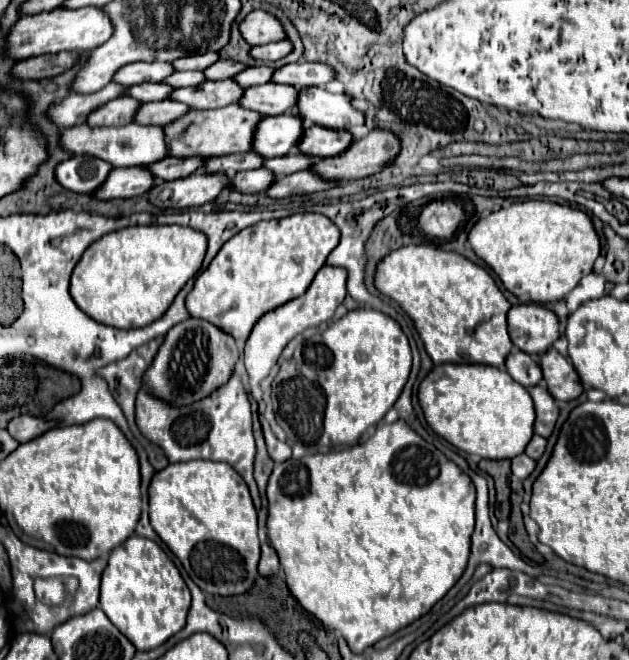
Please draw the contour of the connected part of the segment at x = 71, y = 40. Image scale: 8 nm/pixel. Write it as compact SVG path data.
M57 8L51 12L23 16L9 34L9 54L17 60L39 56L39 54L56 54L61 51L76 51L83 55L93 48L105 44L113 36L113 22L101 8Z

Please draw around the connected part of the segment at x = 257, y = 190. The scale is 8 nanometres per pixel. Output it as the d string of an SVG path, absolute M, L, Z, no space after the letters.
M269 168L239 172L233 176L233 190L239 190L243 194L261 194L269 190L275 184L275 174L269 172Z

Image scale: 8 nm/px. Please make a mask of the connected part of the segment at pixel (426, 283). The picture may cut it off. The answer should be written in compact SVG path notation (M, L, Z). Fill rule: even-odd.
M429 244L405 246L391 252L377 266L375 284L383 294L397 300L415 320L425 350L437 366L487 364L505 368L505 360L513 348L507 332L507 312L511 304L485 268L457 252Z

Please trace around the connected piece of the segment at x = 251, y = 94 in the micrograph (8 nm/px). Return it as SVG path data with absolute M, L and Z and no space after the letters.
M269 82L247 88L239 104L245 104L245 108L253 108L263 116L275 116L293 110L297 106L297 100L299 100L299 90L295 86Z

